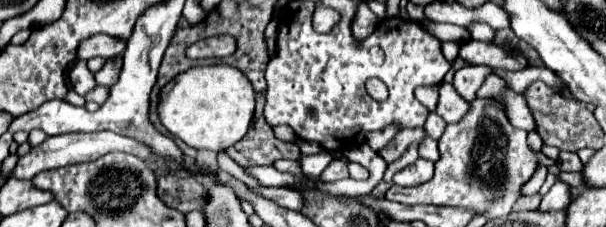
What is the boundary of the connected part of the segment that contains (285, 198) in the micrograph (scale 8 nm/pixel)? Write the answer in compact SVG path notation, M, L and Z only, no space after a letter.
M256 181L252 183L252 187L258 189L260 195L264 195L264 197L272 197L272 201L276 201L278 205L284 205L284 207L288 207L288 209L296 209L296 211L300 211L302 205L304 205L304 199L302 199L302 195L300 195L298 191L282 189L282 187L278 187L278 189L276 189L276 187L262 187L262 185L258 185Z

